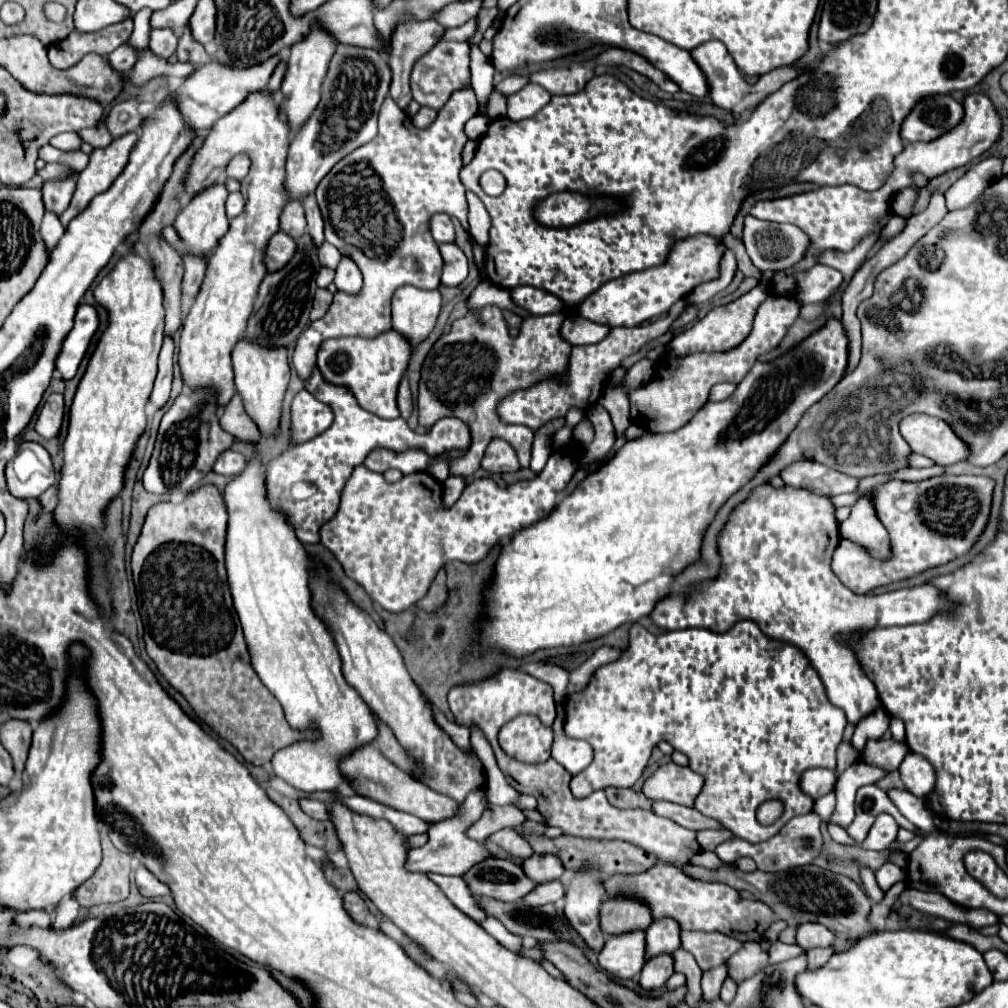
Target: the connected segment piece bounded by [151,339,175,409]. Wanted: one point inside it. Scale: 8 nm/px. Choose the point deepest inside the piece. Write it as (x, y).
(160, 396)

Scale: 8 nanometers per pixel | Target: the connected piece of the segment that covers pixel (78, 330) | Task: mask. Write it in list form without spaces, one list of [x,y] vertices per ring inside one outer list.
[[[79,305],[77,315],[75,315],[75,325],[71,333],[65,337],[63,349],[55,363],[57,371],[63,375],[65,381],[75,377],[97,329],[99,329],[97,309],[93,305]]]

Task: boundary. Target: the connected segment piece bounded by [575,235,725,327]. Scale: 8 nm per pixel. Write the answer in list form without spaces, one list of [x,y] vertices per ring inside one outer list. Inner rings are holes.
[[[693,235],[679,239],[673,243],[663,265],[629,273],[601,285],[595,293],[591,293],[585,301],[577,305],[575,313],[589,321],[605,323],[609,327],[637,327],[643,321],[667,313],[675,301],[687,297],[697,285],[717,279],[723,251],[723,241],[713,235]]]

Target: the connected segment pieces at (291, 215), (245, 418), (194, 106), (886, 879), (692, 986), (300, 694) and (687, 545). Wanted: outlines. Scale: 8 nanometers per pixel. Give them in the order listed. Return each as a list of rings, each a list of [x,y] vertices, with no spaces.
[[[287,201],[281,213],[281,231],[291,235],[293,239],[299,239],[305,233],[305,209],[303,203]]]
[[[237,395],[231,399],[229,407],[225,407],[223,415],[219,417],[219,425],[231,433],[237,441],[249,443],[249,445],[257,445],[261,439],[261,433],[257,429],[257,425],[249,419],[249,415],[245,415],[245,409],[241,407],[241,399],[237,399]]]
[[[275,55],[259,65],[251,65],[251,67],[231,67],[219,61],[209,61],[207,65],[199,67],[181,89],[177,89],[175,97],[177,97],[177,105],[181,109],[181,113],[185,115],[185,121],[189,123],[189,127],[193,129],[209,129],[217,119],[221,119],[223,115],[227,115],[233,107],[237,107],[239,103],[243,103],[247,99],[249,93],[257,93],[263,91],[267,87],[269,77],[273,75],[275,67],[279,65],[281,57]]]
[[[885,863],[881,869],[877,869],[875,877],[877,877],[877,885],[883,893],[887,893],[895,883],[905,881],[905,873],[893,863]]]
[[[677,949],[673,953],[673,957],[675,957],[675,971],[681,971],[687,975],[689,995],[685,999],[689,999],[689,1003],[697,1003],[697,999],[701,997],[701,975],[703,975],[703,971],[699,969],[695,957],[685,949]]]
[[[259,461],[247,465],[247,469],[225,487],[225,503],[229,511],[229,529],[227,529],[227,573],[229,587],[233,593],[233,603],[239,613],[243,633],[249,645],[249,653],[253,659],[253,669],[257,671],[263,685],[279,699],[287,721],[291,727],[305,729],[311,723],[317,723],[321,729],[321,739],[313,743],[295,743],[281,751],[277,751],[271,759],[273,773],[281,777],[291,787],[315,793],[315,791],[335,791],[343,787],[347,781],[341,777],[337,763],[343,755],[351,755],[357,747],[371,743],[377,737],[377,729],[371,717],[371,709],[357,695],[353,687],[347,685],[341,659],[337,647],[323,625],[323,621],[315,615],[311,607],[311,591],[309,591],[309,569],[313,567],[311,557],[303,549],[301,541],[295,537],[293,529],[285,521],[285,517],[275,511],[265,497],[265,481],[263,469]]]
[[[829,317],[829,321],[821,329],[817,329],[815,333],[811,333],[809,337],[799,341],[787,353],[783,353],[777,359],[767,361],[767,363],[757,361],[751,367],[751,371],[745,375],[745,379],[737,385],[735,393],[729,399],[719,401],[719,403],[707,401],[705,409],[697,411],[695,417],[685,427],[681,427],[681,429],[677,429],[673,433],[651,433],[651,431],[645,431],[641,437],[627,441],[615,453],[613,459],[603,463],[593,473],[589,473],[589,477],[577,485],[573,495],[563,499],[563,503],[559,507],[555,507],[555,511],[551,511],[539,523],[515,533],[513,539],[509,541],[509,545],[503,547],[503,551],[499,555],[499,561],[495,565],[493,583],[485,591],[489,617],[483,621],[483,627],[481,627],[483,629],[483,643],[501,647],[501,649],[513,653],[515,657],[523,657],[523,655],[533,653],[537,649],[551,649],[551,647],[559,647],[559,645],[561,647],[581,645],[583,641],[589,641],[593,637],[601,637],[605,633],[617,629],[623,623],[635,623],[637,619],[647,617],[653,611],[653,607],[657,605],[659,599],[665,599],[667,595],[671,595],[671,585],[673,585],[675,577],[679,573],[683,573],[691,563],[697,563],[701,559],[701,545],[703,545],[707,527],[711,525],[711,521],[713,521],[715,513],[721,509],[721,505],[731,495],[735,495],[747,481],[751,481],[761,467],[765,467],[773,459],[773,455],[785,443],[789,433],[797,427],[797,423],[801,421],[805,411],[811,405],[815,405],[819,399],[823,399],[843,379],[845,369],[847,369],[847,359],[849,359],[849,339],[847,339],[845,327],[843,327],[843,323],[839,319]]]

